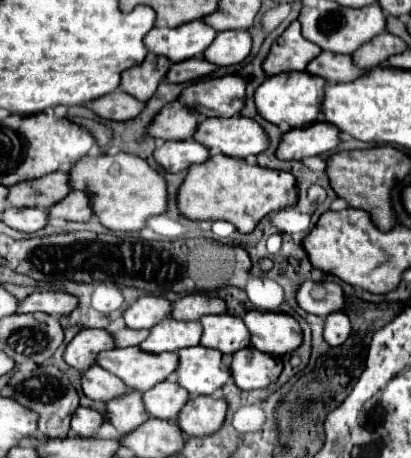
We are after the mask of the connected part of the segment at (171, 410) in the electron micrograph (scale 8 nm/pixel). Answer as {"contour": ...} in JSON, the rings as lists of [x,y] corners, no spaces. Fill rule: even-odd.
{"contour":[[[163,380],[151,390],[143,392],[143,404],[149,416],[175,422],[177,410],[181,410],[181,406],[187,402],[187,396],[189,394],[181,390],[181,386],[177,386],[175,382]]]}

